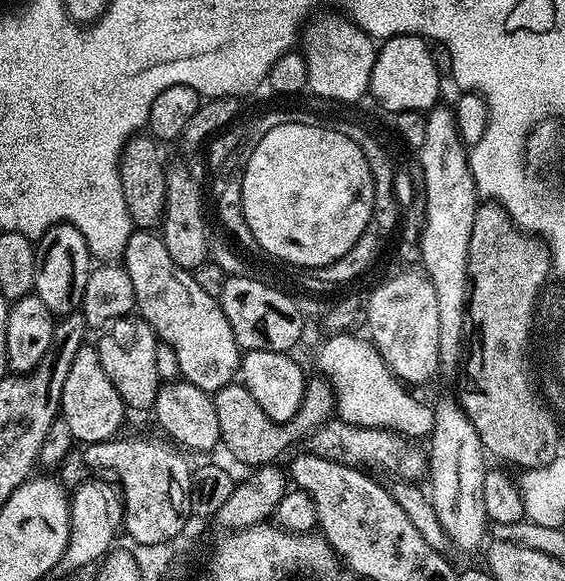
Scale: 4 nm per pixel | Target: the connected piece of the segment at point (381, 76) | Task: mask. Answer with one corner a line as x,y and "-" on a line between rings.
387,37
381,42
380,48
374,54
374,67
370,76
369,96
375,97
390,115
404,111
426,113
439,104
438,92
442,89
443,78
436,71
436,63
432,63
431,46
424,37

